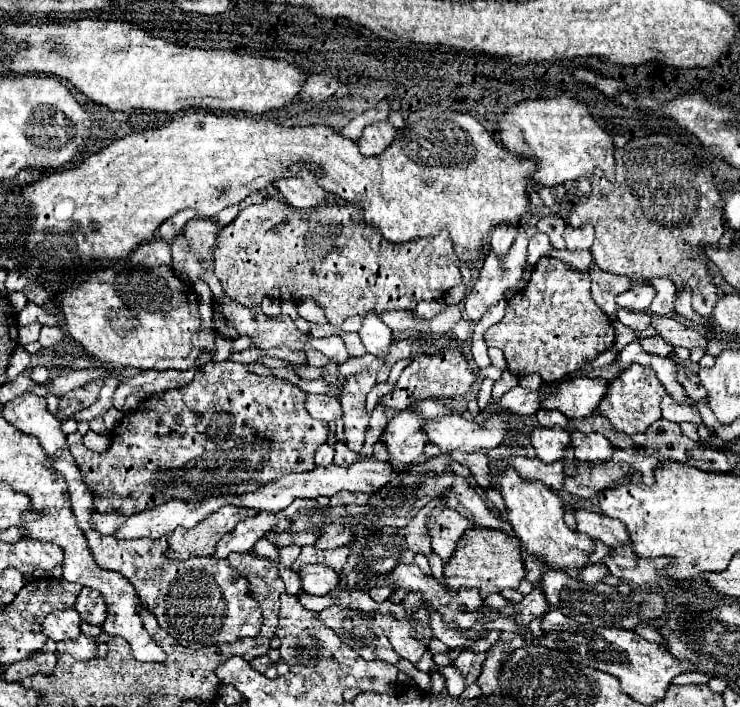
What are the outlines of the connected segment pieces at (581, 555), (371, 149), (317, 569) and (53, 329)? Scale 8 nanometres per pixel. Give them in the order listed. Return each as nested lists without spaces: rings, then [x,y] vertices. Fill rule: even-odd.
[[[508,468],[500,472],[500,494],[508,506],[508,522],[514,528],[514,536],[522,542],[524,550],[532,556],[546,560],[552,568],[564,570],[570,576],[576,576],[586,564],[588,556],[594,550],[594,544],[588,536],[574,532],[564,522],[564,502],[558,494],[554,494],[544,482],[538,480],[522,480],[516,468]]]
[[[390,122],[370,124],[368,128],[364,128],[364,132],[360,136],[360,150],[366,156],[376,156],[384,148],[388,148],[388,144],[394,140],[394,136],[396,136],[396,128]]]
[[[304,564],[298,574],[302,578],[302,590],[306,594],[324,596],[334,586],[338,586],[336,572],[332,568],[328,568],[328,566],[324,566],[324,564]]]
[[[42,326],[38,342],[40,342],[44,348],[50,348],[50,346],[58,344],[60,340],[62,340],[62,330],[60,330],[58,326]]]

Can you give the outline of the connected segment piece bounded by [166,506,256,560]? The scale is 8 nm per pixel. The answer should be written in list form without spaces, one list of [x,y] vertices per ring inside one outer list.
[[[224,506],[192,530],[176,528],[168,536],[166,556],[172,560],[188,560],[190,556],[212,556],[216,544],[220,542],[220,536],[230,532],[236,522],[248,516],[256,516],[256,510]]]

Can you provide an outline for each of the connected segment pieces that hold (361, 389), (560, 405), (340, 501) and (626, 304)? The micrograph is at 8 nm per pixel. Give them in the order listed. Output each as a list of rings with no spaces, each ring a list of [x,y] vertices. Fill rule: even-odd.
[[[362,370],[346,378],[340,404],[344,412],[344,438],[352,452],[360,452],[366,436],[366,394],[376,384],[376,372]]]
[[[576,378],[562,380],[550,388],[550,394],[542,400],[542,408],[560,410],[566,418],[586,418],[590,416],[600,400],[606,396],[608,380],[600,378]]]
[[[342,491],[338,494],[334,495],[330,498],[330,503],[328,504],[328,508],[337,506],[337,505],[347,505],[351,503],[359,503],[360,501],[357,498],[357,494],[348,492],[348,491]]]
[[[638,286],[638,288],[632,288],[632,290],[624,292],[624,294],[620,294],[616,304],[620,308],[626,308],[626,310],[644,312],[644,310],[650,308],[654,296],[656,296],[656,290],[652,286]]]

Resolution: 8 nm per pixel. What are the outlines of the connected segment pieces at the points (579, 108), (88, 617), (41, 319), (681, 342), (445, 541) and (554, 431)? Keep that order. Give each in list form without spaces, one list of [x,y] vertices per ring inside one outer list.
[[[538,96],[508,108],[498,118],[498,136],[510,152],[536,160],[538,170],[532,178],[536,184],[558,186],[590,176],[596,168],[604,170],[608,180],[614,180],[614,144],[610,134],[594,122],[584,104],[570,96]]]
[[[82,588],[78,602],[76,602],[76,610],[82,616],[82,620],[86,620],[90,624],[102,624],[106,620],[108,608],[106,608],[100,592],[96,592],[94,588]]]
[[[28,302],[24,306],[24,310],[18,312],[18,324],[26,326],[26,324],[32,324],[32,322],[38,322],[38,324],[58,324],[60,318],[58,316],[50,316],[42,306],[36,306],[34,302]]]
[[[654,316],[652,324],[650,324],[664,340],[668,340],[672,346],[684,346],[688,350],[692,348],[700,348],[706,352],[708,340],[706,336],[692,326],[686,326],[674,318],[666,318],[666,316]]]
[[[440,504],[428,514],[426,528],[428,528],[428,534],[432,538],[432,550],[444,562],[448,562],[460,536],[464,534],[464,530],[472,528],[472,522],[468,518],[464,518],[462,514],[450,510],[448,506]]]
[[[562,426],[554,428],[536,428],[530,434],[530,442],[538,452],[538,458],[546,464],[562,460],[564,452],[570,446],[570,436]]]

